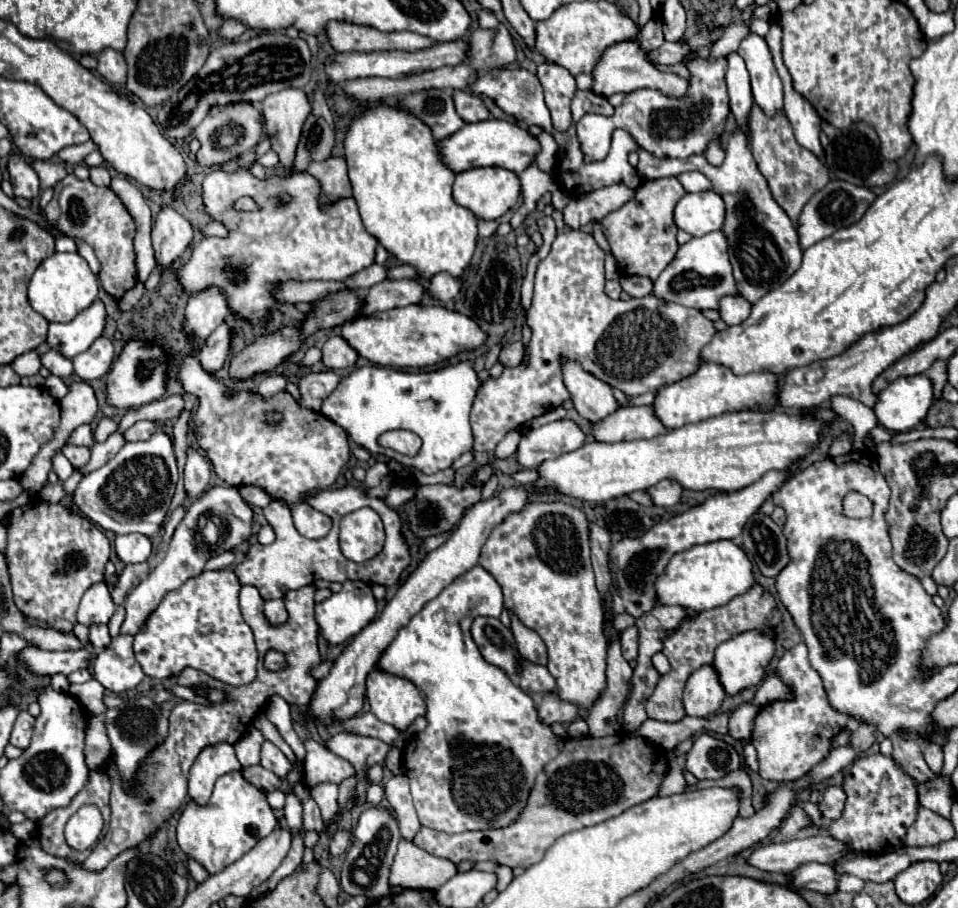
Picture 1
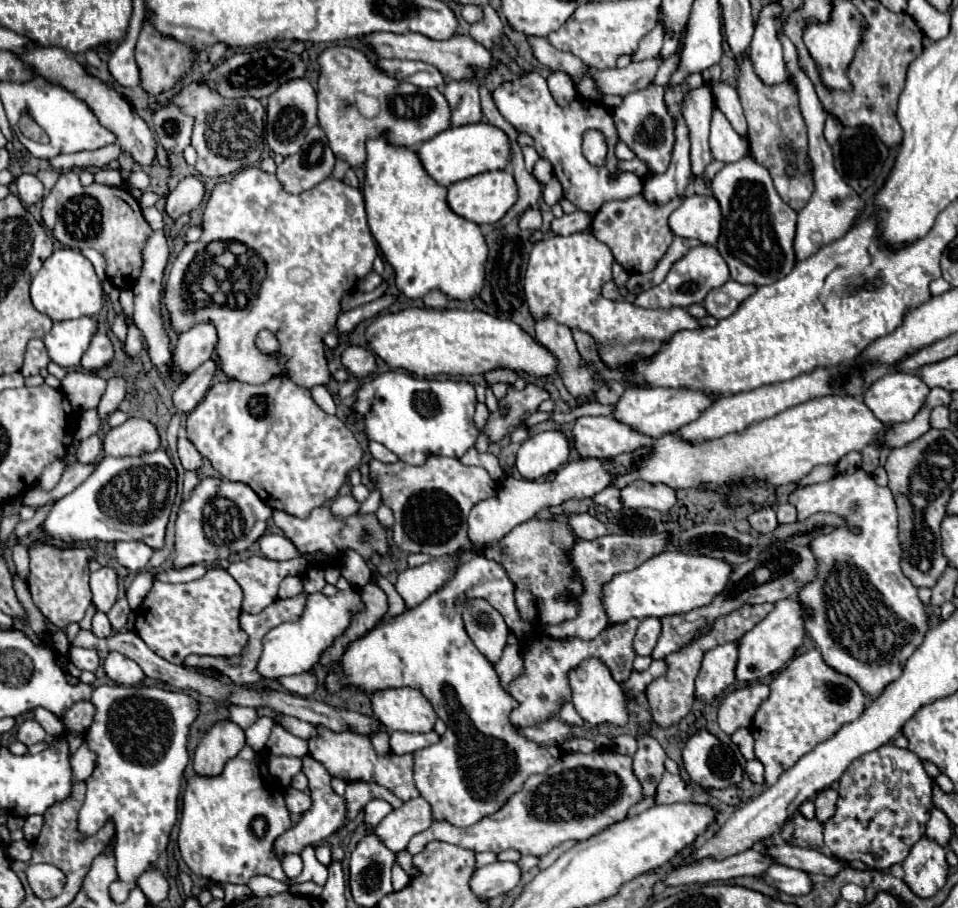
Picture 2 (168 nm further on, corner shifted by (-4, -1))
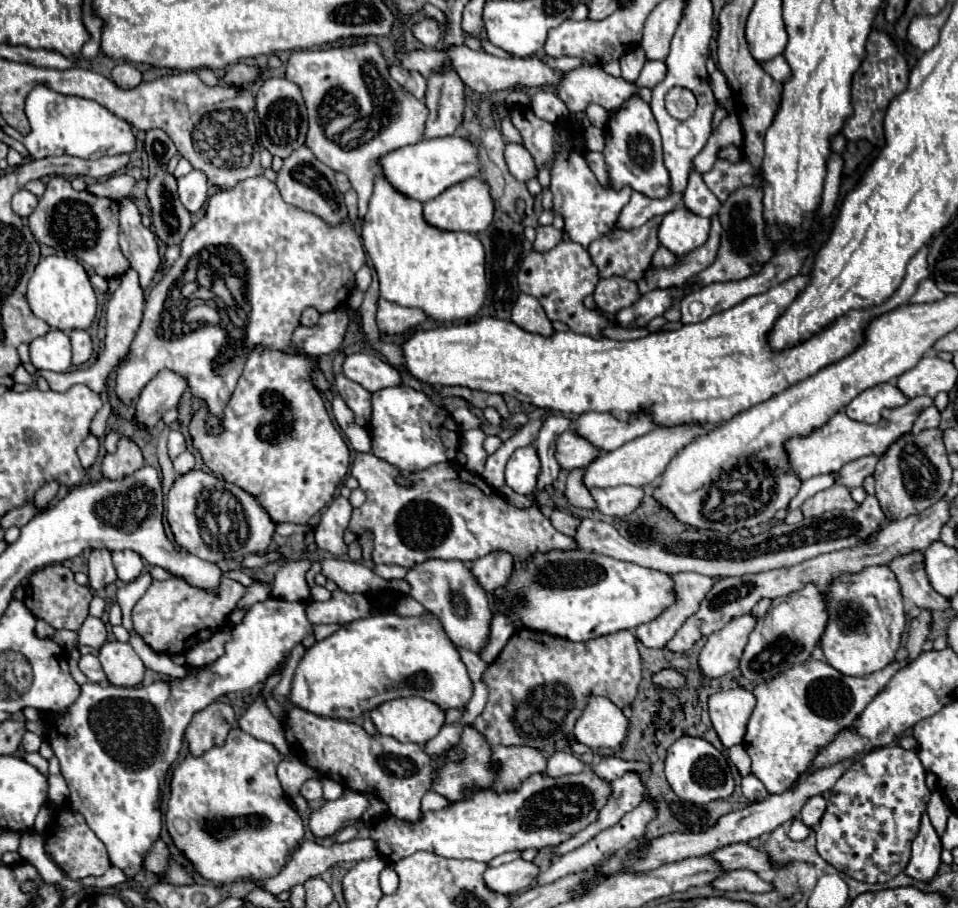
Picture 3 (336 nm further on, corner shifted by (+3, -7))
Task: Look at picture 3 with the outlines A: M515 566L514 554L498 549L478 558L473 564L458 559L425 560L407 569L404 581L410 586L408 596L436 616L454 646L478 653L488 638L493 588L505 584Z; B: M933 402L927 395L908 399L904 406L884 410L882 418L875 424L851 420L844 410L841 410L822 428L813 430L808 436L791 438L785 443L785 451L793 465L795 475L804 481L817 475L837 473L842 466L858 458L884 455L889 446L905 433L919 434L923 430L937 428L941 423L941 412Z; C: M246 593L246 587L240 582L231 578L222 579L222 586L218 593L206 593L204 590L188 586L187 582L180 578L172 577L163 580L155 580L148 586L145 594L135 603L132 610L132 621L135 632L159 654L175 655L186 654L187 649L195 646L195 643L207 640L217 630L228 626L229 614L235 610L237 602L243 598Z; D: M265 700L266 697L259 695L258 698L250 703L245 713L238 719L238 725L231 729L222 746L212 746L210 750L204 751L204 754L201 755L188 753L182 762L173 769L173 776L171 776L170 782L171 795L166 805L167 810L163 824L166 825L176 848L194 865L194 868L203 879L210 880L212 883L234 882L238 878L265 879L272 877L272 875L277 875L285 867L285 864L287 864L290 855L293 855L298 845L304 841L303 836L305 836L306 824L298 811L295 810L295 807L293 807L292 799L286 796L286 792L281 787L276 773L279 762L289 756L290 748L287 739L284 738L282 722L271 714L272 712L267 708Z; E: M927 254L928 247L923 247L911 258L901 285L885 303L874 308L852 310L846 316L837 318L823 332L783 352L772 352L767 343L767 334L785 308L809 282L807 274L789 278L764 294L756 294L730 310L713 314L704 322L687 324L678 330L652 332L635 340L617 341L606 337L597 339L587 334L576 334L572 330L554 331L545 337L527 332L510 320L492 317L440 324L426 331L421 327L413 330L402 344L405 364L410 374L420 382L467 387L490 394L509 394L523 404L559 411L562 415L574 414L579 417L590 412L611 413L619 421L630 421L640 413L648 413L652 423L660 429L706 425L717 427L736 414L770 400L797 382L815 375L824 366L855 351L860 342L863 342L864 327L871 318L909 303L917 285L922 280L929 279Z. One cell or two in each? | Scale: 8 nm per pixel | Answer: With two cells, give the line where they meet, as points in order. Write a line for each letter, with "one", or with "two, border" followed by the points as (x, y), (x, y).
A: two, border (471, 564), (470, 570), (477, 578), (478, 583), (490, 596)
B: two, border (933, 404), (928, 405), (917, 416), (909, 430), (910, 432)
C: one
D: two, border (237, 727), (240, 727), (256, 739), (270, 743), (286, 756)
E: one

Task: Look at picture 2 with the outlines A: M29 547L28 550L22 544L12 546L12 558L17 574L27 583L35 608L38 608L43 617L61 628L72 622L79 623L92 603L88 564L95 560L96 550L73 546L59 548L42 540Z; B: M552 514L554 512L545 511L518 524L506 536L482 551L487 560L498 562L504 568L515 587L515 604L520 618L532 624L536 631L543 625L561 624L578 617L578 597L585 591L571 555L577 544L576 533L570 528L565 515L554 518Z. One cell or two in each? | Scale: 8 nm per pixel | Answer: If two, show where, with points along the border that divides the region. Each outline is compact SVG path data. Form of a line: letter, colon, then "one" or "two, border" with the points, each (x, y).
A: two, border (28, 550), (28, 566), (26, 581)
B: one

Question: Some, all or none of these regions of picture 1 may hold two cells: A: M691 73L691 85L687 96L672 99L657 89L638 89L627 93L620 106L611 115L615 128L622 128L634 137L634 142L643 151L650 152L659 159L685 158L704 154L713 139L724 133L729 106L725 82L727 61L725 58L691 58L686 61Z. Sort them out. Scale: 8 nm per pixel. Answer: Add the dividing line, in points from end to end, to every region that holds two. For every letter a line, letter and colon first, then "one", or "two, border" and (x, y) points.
A: one

